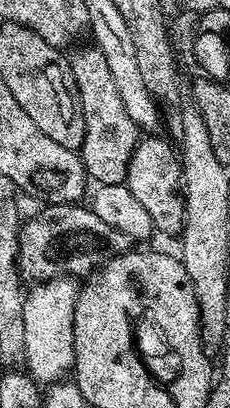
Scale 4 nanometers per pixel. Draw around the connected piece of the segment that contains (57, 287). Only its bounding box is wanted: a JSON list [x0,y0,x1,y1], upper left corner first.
[23,277,76,384]

